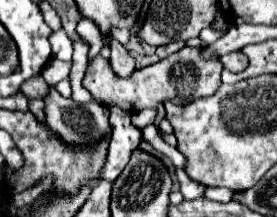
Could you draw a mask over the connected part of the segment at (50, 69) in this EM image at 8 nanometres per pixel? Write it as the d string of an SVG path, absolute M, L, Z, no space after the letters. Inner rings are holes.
M53 58L48 61L41 74L48 85L55 86L69 75L71 66L71 62L65 63L65 61Z

